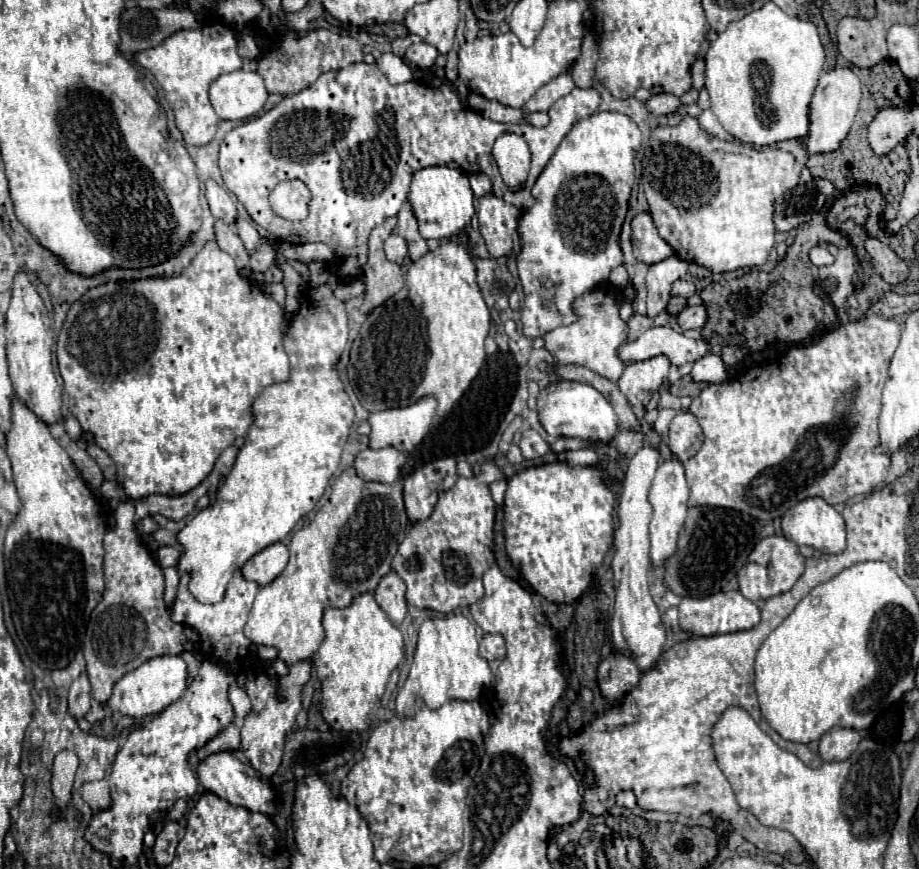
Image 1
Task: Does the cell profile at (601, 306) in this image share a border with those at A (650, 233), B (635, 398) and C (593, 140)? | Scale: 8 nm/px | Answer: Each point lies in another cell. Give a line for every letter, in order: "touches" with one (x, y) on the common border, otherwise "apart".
A: apart
B: touches (622, 373)
C: touches (573, 309)

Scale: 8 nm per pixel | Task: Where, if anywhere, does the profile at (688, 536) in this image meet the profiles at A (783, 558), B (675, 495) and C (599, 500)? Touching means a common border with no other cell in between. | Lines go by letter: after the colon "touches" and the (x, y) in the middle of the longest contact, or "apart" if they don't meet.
A: touches (749, 554)
B: touches (678, 535)
C: apart

